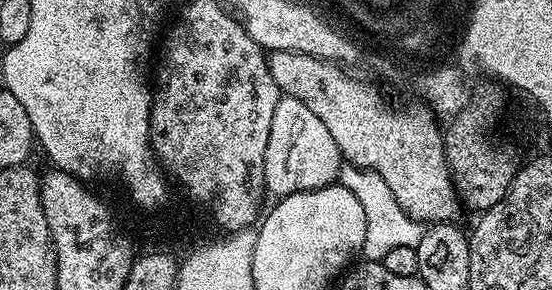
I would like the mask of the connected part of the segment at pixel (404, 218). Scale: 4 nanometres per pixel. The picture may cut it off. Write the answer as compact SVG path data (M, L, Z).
M349 162L343 163L338 172L337 183L343 184L364 206L364 222L366 223L366 237L361 255L370 262L381 262L388 250L397 250L400 246L418 247L420 235L419 221L413 220L410 215L396 202L396 194L388 190L388 182L380 178L380 174L367 168L357 168Z

